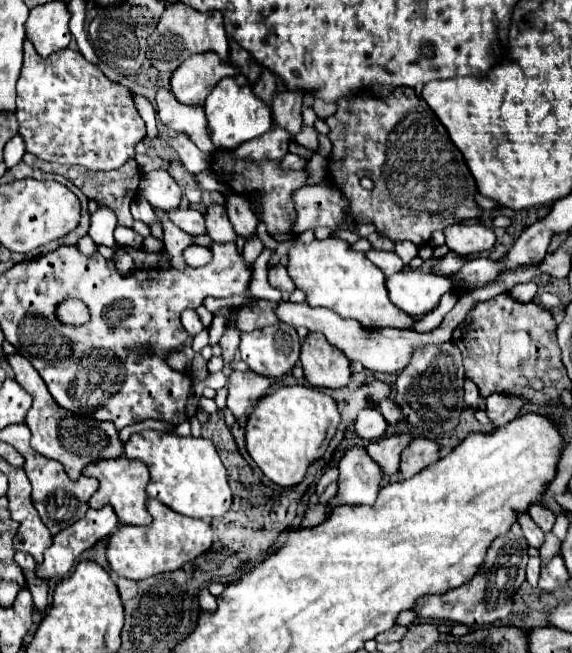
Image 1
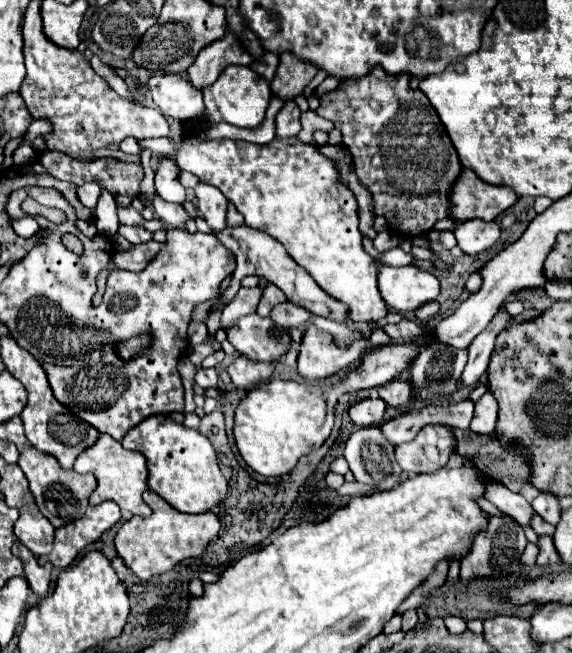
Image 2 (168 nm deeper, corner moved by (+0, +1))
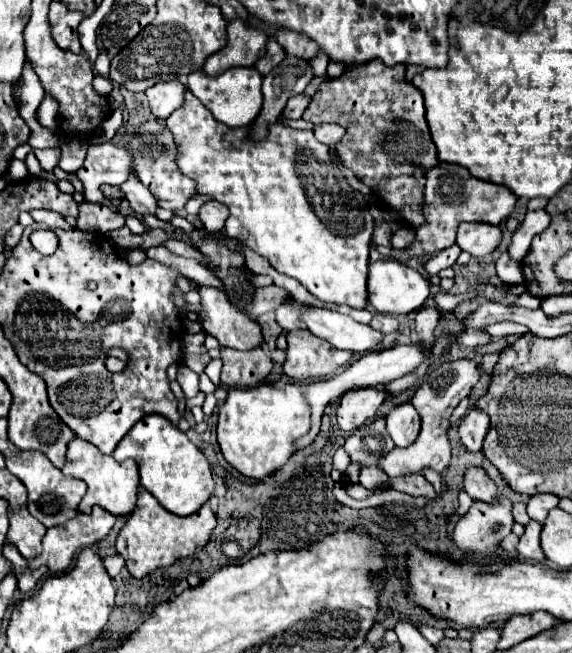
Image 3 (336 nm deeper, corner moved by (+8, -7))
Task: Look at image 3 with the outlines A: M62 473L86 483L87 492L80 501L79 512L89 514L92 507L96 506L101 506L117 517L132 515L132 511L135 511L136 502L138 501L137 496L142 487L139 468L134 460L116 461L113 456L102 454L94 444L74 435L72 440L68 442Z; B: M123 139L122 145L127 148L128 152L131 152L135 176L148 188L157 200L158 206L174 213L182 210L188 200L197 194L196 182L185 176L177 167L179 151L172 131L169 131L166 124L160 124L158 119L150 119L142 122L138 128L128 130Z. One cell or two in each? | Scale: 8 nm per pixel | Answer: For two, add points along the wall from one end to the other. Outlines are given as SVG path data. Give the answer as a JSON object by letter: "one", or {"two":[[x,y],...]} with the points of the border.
{"A":"one","B":"one"}

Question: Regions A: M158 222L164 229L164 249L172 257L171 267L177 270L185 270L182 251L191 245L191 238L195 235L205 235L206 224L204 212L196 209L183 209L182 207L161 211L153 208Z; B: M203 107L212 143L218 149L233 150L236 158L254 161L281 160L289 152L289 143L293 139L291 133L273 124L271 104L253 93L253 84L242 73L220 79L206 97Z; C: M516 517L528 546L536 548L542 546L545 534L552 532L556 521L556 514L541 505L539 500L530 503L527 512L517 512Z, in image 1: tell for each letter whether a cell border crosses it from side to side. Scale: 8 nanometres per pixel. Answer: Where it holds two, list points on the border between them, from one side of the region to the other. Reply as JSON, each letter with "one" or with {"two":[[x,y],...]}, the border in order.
{"A":{"two":[[167,212],[167,216],[191,237]]},"B":{"two":[[272,123],[266,132],[241,142],[233,150]]},"C":{"two":[[527,512],[536,523],[545,533]]}}

